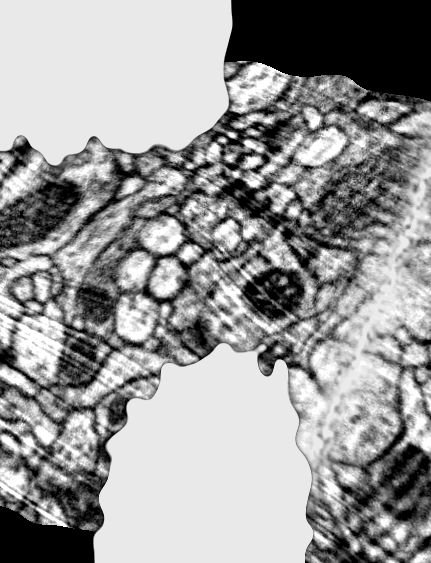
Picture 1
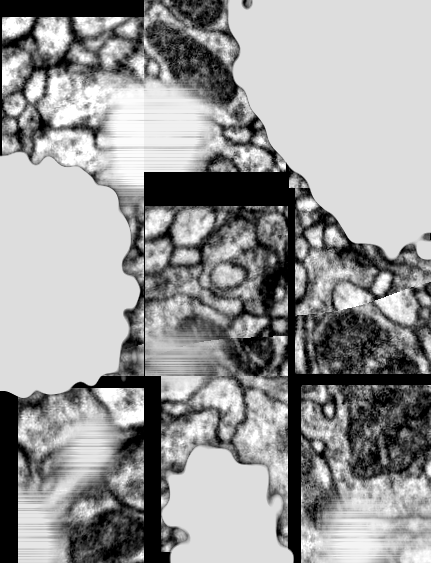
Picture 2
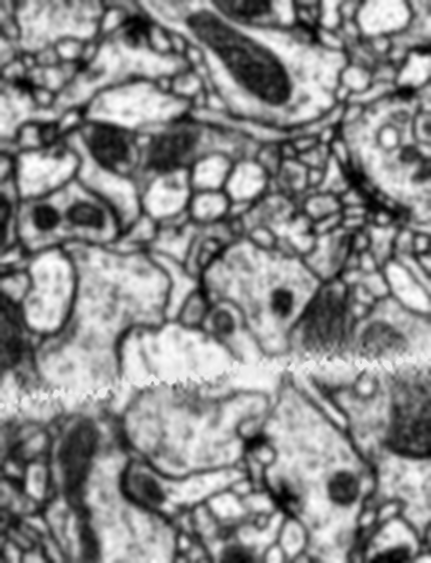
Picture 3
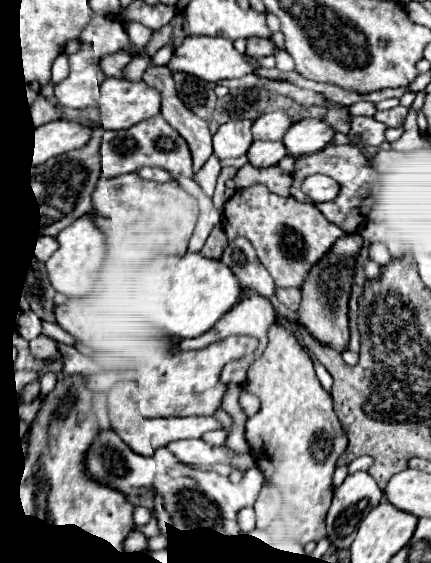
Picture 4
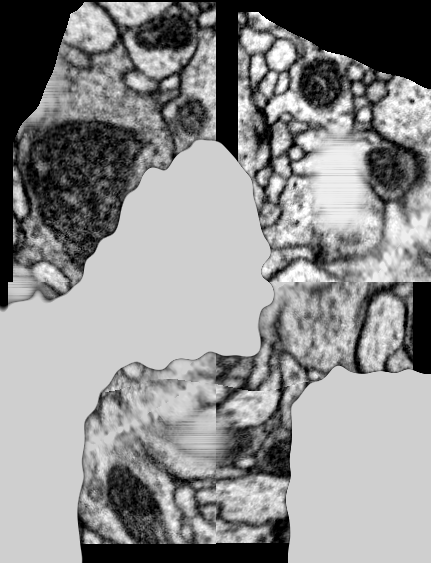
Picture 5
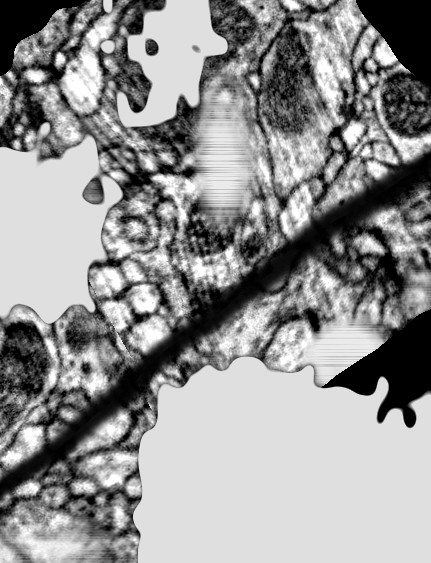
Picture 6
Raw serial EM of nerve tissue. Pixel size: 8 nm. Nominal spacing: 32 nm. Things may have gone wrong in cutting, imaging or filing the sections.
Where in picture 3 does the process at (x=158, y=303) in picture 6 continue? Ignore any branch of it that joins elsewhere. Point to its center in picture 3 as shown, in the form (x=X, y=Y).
(x=206, y=208)

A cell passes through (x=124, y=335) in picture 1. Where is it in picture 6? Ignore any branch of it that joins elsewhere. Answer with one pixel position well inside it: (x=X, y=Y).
(x=152, y=334)

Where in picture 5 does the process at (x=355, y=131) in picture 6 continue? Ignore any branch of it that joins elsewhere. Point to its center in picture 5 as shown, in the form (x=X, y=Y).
(x=280, y=164)

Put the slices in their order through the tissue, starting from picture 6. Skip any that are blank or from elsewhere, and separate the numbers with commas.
6, 2, 1, 5, 4, 3

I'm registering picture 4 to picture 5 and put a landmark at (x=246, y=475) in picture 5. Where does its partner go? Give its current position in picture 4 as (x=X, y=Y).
(x=218, y=79)

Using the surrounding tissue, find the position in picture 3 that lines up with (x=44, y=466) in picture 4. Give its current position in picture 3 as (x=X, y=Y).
(x=79, y=497)

